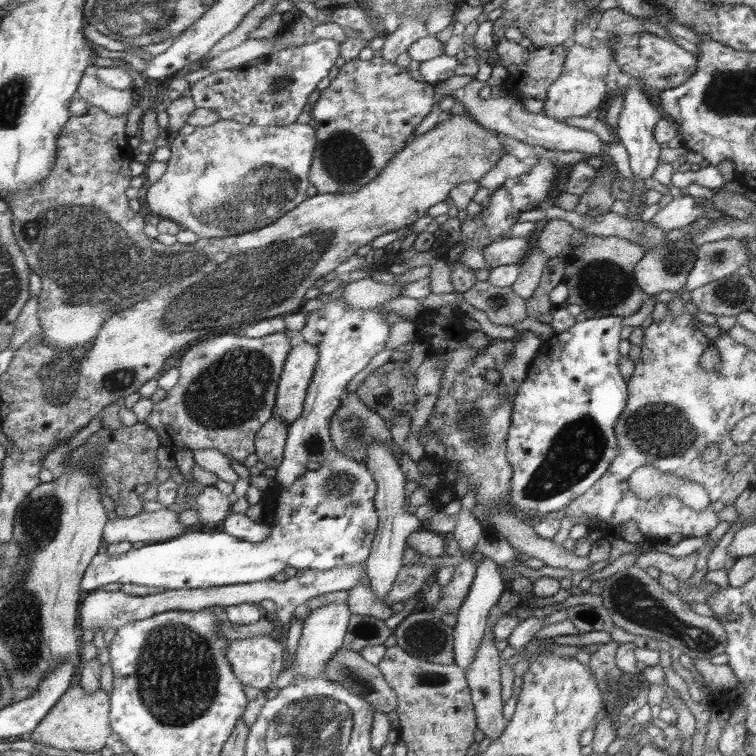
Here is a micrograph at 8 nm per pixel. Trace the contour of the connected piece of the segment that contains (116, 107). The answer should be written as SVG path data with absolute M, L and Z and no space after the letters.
M91 70L84 74L75 98L85 100L89 105L116 117L128 114L135 107L137 95L134 91L121 92L108 87L99 78L98 73Z

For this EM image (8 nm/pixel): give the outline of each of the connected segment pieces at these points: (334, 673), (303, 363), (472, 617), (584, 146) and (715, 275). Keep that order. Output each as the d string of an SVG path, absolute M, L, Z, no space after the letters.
M348 648L346 652L338 651L324 667L322 677L363 696L379 713L396 710L398 699L395 690L386 683L377 666L366 661L360 652Z
M297 341L283 366L277 385L274 414L292 424L303 414L307 390L318 367L319 350L311 342Z
M484 556L476 567L470 591L468 591L462 607L456 613L457 623L453 628L454 664L465 672L475 662L480 643L485 637L487 625L490 623L491 610L499 603L499 599L505 592L504 580L498 568L496 563Z
M475 79L454 92L450 92L448 97L456 97L456 103L464 105L467 113L480 124L480 127L488 128L488 131L512 136L524 144L530 146L543 146L546 150L554 150L554 152L582 152L588 157L598 156L603 154L608 148L598 135L576 126L568 126L568 124L546 117L542 112L531 114L525 109L528 107L524 102L520 102L516 97L507 95L502 98L489 98L484 100L480 98L479 92L482 87L485 87L487 82L480 82Z
M728 238L700 245L699 260L687 278L686 289L694 290L738 272L747 264L749 251L744 239Z

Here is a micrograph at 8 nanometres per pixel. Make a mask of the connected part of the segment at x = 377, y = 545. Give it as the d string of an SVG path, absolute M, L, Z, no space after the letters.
M375 440L367 450L365 462L376 484L374 505L379 516L378 533L375 537L374 547L368 561L365 563L366 575L370 579L370 589L374 591L376 599L384 603L384 597L390 593L390 589L394 587L394 581L396 581L400 570L403 569L402 560L408 538L423 529L424 524L416 518L415 514L409 514L403 508L404 485L407 480L398 464L398 458L395 457L394 451L391 450L391 446L387 446L387 442L382 444Z

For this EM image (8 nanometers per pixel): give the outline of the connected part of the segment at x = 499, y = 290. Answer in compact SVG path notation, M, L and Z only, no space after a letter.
M488 281L476 282L463 298L481 310L494 324L513 327L527 318L526 299L518 296L511 287L497 287Z

